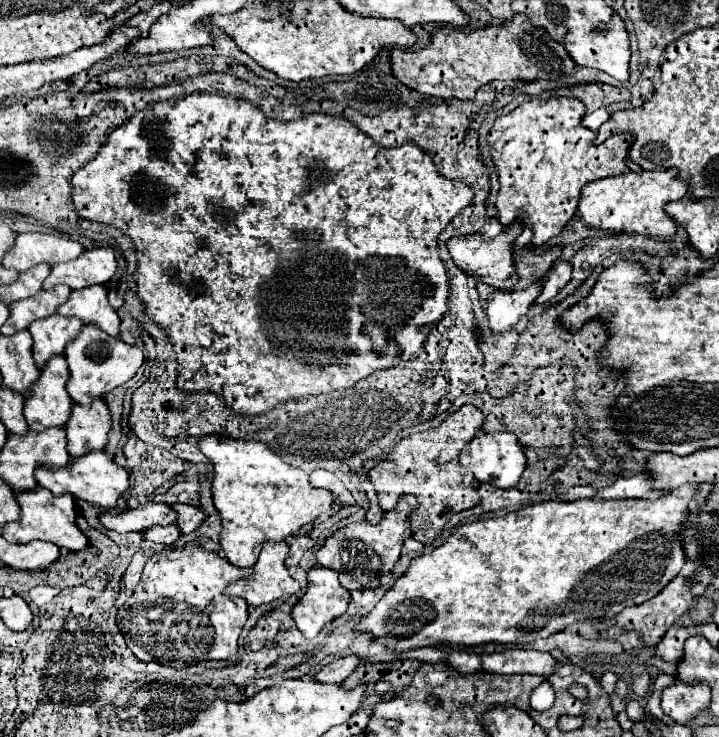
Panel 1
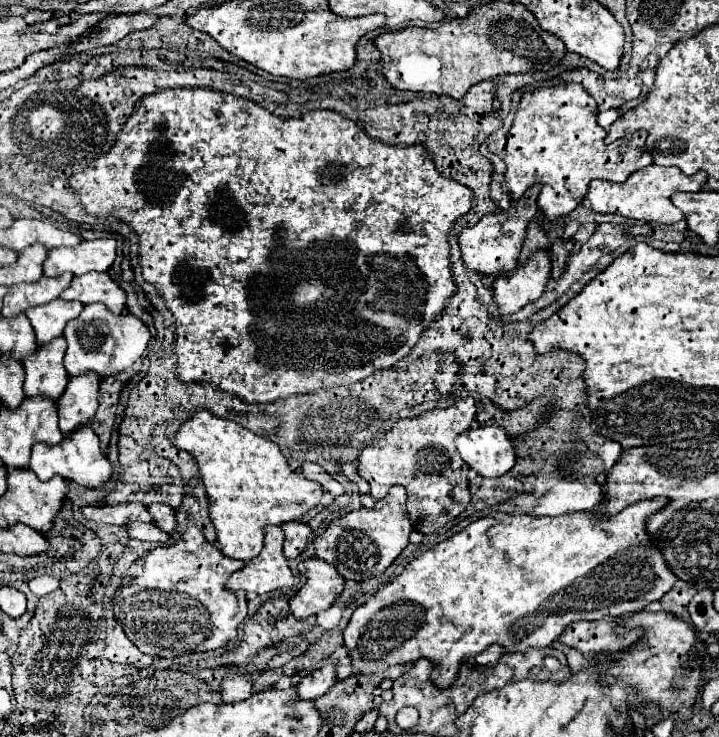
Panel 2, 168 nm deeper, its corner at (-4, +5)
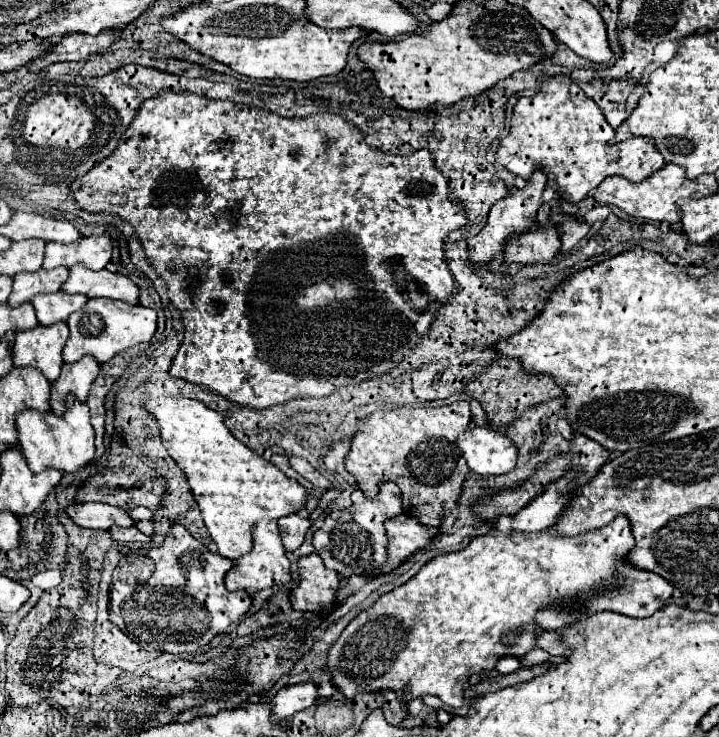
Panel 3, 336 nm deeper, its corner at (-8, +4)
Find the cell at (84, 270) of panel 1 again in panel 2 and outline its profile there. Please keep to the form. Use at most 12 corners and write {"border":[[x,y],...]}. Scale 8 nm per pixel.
{"border":[[114,238],[50,248],[44,276],[106,272]]}

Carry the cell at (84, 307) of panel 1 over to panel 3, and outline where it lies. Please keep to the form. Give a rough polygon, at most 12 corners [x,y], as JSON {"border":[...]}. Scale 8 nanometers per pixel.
{"border":[[84,265],[70,269],[62,291],[138,305],[128,277]]}

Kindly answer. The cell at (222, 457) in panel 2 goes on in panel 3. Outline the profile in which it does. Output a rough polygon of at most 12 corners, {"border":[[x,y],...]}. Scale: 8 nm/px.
{"border":[[190,397],[144,407],[222,557],[306,489]]}

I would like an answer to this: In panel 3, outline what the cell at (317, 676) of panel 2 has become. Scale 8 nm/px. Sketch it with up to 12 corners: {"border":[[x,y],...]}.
{"border":[[312,681],[282,687],[272,699],[274,721],[318,699]]}

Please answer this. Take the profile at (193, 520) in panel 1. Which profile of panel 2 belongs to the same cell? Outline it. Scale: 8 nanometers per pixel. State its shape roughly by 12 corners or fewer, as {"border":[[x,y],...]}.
{"border":[[150,504],[154,526],[166,534],[176,528],[174,508]]}

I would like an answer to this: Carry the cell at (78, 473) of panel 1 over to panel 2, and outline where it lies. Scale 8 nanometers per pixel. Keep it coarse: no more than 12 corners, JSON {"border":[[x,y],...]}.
{"border":[[94,430],[34,444],[28,468],[98,488],[112,476]]}

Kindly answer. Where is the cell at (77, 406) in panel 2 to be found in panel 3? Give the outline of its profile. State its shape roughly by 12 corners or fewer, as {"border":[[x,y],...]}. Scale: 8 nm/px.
{"border":[[94,357],[64,365],[52,383],[52,411],[66,413],[68,395],[86,403],[100,365]]}

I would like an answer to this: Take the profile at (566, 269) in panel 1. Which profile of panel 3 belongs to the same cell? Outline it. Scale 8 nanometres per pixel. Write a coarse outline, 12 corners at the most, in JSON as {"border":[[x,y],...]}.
{"border":[[570,221],[560,227],[562,251],[570,251],[588,225]]}

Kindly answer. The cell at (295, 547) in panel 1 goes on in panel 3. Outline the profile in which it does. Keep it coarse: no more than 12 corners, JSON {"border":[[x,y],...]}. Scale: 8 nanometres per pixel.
{"border":[[300,515],[278,521],[284,547],[296,551],[304,543],[310,521]]}

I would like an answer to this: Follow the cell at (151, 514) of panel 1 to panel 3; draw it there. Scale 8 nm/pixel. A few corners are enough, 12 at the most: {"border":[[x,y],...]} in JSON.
{"border":[[76,503],[66,509],[86,529],[132,527],[126,509],[108,503]]}

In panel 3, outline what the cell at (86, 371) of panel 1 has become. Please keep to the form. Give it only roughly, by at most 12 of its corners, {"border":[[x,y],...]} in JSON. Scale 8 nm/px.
{"border":[[90,299],[68,317],[64,361],[100,365],[148,343],[156,311]]}

